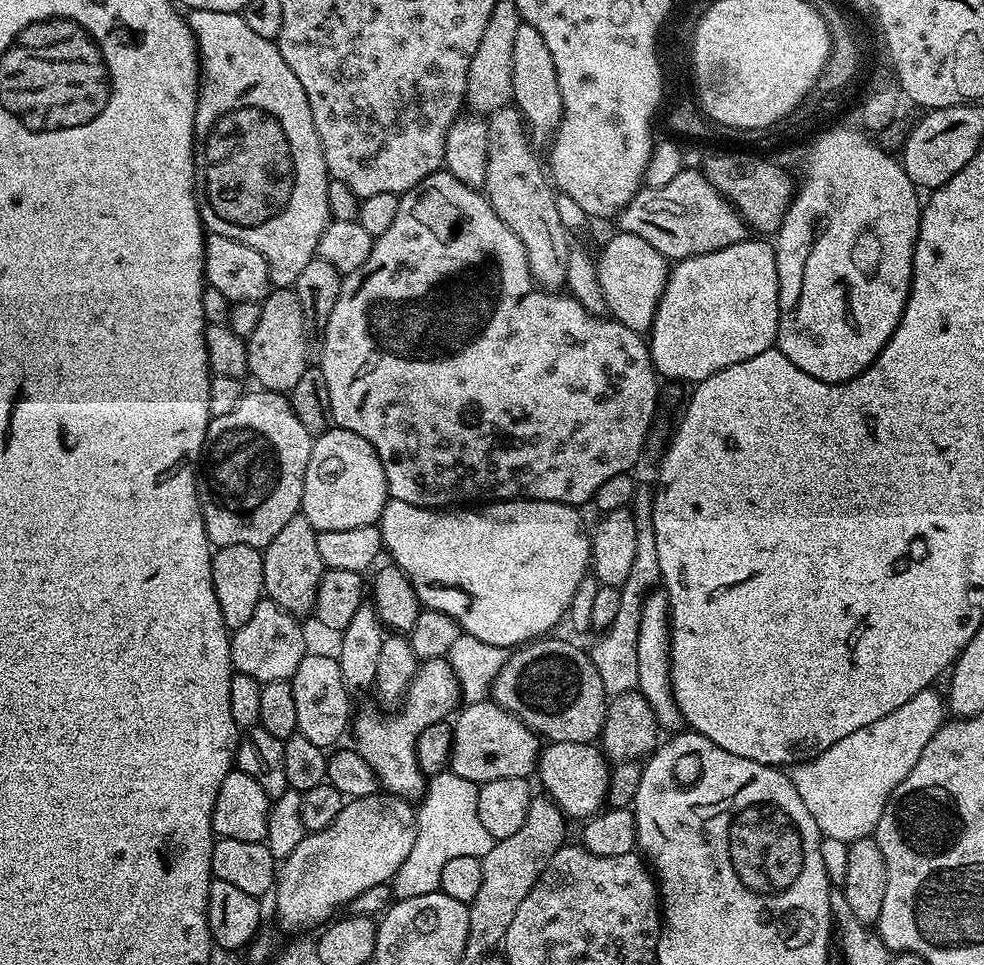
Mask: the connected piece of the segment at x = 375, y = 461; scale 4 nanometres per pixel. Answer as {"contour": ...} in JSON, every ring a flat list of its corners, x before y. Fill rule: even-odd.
{"contour":[[332,426,313,439,300,512,317,532,358,530,358,526,376,524,389,499,382,462,376,448,370,446,366,438,345,428]]}

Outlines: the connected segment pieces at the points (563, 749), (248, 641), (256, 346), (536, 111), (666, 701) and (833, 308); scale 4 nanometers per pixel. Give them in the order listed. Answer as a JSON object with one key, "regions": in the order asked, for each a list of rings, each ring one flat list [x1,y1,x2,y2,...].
{"regions":[[[548,742,543,745,538,761,538,777,552,803,564,811,565,817,572,816,583,822,605,807,608,798,610,764,603,751,595,743]],[[267,598,260,600,258,606,254,606,254,615,250,622,231,633,230,658,233,669,260,681,261,684,291,680,298,670,298,662,302,662,306,654,304,632,300,629,300,624,301,621,282,610,282,606]],[[272,288,266,299,260,301,258,326,250,334,248,346,248,376,256,379,266,392,291,393,294,382,310,367,308,362,308,327,302,314,302,302,292,288]],[[521,23,518,26,518,34,514,37,514,78,512,79,512,98,514,107,520,111,524,117,525,125,533,145,547,145,552,137,556,135,560,119,562,118,562,94,558,90,558,74,554,70,554,58,550,54,550,49,546,47,546,41,534,26]],[[662,590,649,591,641,606,641,622,638,627,638,682,637,689,650,702,656,723,661,729,676,730,681,727,680,711,672,693,672,634,668,622,668,596]],[[835,132,824,136,824,140,820,140,820,144,812,148,812,155,807,155,799,161,801,180,799,176,792,205,786,210,780,231,774,236,780,287,780,328,776,332,775,347,779,348,782,354,786,354,786,358,790,358,790,362,794,362,798,370,806,370,810,378,818,378,822,382,831,384,853,380,875,362,888,339,894,334,904,313,908,293,912,290,912,259,916,249,916,239,920,233,922,196,906,174,903,163,897,157,895,160,890,153,883,152,872,140,875,139,867,132,862,136,856,136,856,132]]]}

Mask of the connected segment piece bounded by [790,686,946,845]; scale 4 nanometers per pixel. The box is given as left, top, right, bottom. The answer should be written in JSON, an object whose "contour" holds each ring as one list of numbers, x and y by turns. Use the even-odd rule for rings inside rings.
{"contour":[[930,686,914,694,914,698,898,706,894,714,886,714,886,718,878,718,878,722,870,722,870,726,846,734,846,738,834,742,830,750,812,760,791,765,794,790,798,790,798,798,806,802,806,810,814,814,821,837,850,845,875,833,888,797,898,782,914,770,914,762,918,762,922,750,926,750,926,742,930,742,945,723,946,700,936,690]]}

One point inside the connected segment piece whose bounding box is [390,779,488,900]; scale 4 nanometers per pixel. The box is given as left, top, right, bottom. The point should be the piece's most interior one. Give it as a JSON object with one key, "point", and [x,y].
{"point":[446,824]}

